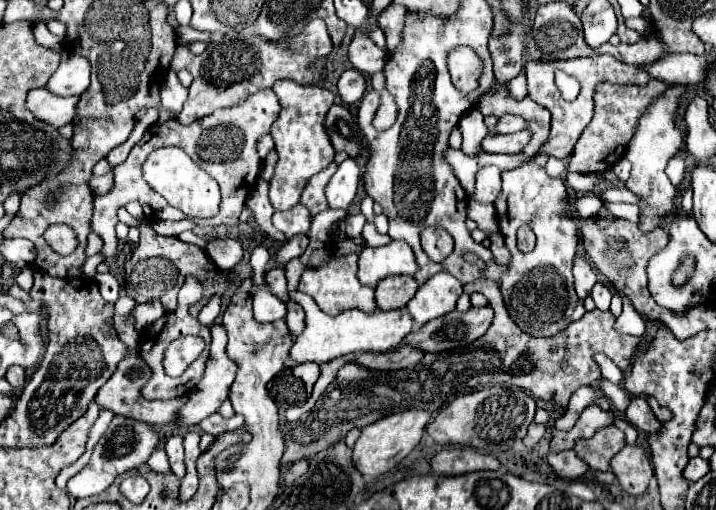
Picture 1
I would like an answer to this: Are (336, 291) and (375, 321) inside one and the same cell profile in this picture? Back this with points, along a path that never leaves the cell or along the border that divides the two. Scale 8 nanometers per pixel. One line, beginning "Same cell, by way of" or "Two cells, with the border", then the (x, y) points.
Two cells, with the border (297, 289), (311, 296), (318, 305), (318, 308), (330, 316), (336, 317), (346, 310), (356, 308), (370, 313), (377, 310), (377, 308)

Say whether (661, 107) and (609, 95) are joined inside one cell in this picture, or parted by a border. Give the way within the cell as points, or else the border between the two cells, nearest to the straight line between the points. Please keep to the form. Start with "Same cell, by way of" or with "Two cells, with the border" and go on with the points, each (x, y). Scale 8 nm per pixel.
Two cells, with the border (625, 157), (628, 142), (634, 135), (636, 124), (642, 112), (662, 92), (665, 92), (669, 85)

